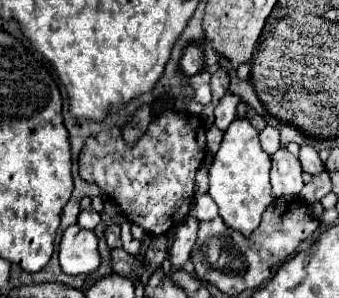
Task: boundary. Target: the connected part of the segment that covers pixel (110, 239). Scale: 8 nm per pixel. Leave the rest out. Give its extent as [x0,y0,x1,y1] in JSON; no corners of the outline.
[105,225,121,249]

